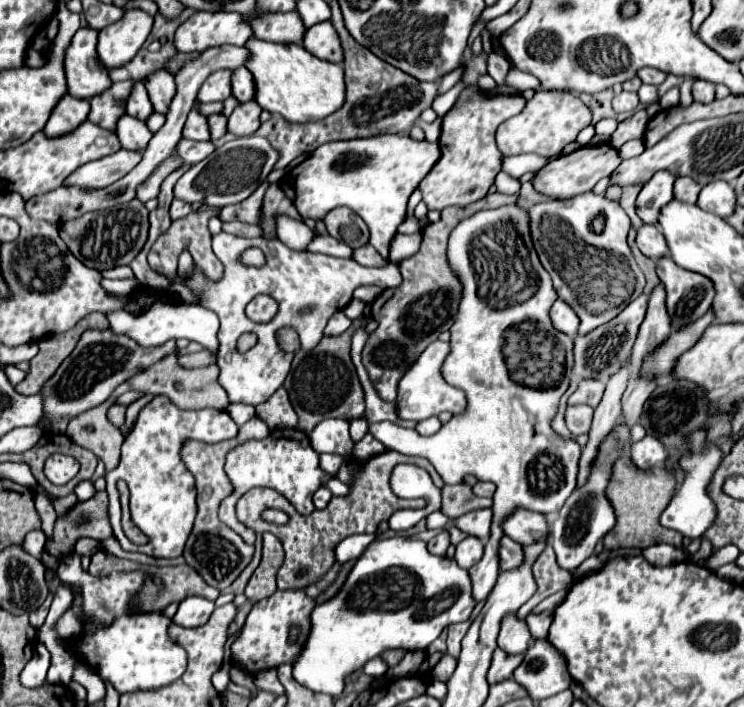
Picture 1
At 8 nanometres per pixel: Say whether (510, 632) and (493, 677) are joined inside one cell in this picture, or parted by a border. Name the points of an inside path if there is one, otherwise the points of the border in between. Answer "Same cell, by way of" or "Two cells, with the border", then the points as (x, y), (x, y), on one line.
Two cells, with the border (498, 648), (501, 648), (505, 653), (511, 654), (512, 656), (524, 654)

